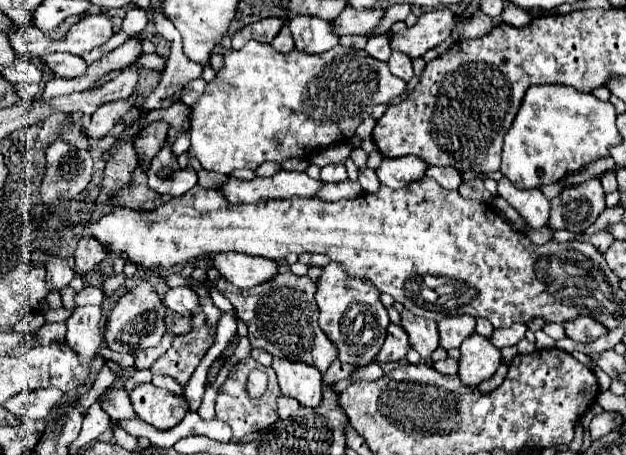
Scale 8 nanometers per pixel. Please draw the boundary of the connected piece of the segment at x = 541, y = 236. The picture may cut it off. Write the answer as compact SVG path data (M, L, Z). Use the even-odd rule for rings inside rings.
M546 226L540 228L540 230L528 228L528 238L530 238L534 244L546 244L546 242L552 240L552 232L550 232Z

